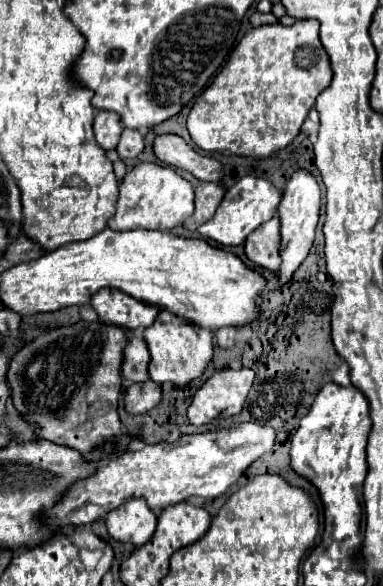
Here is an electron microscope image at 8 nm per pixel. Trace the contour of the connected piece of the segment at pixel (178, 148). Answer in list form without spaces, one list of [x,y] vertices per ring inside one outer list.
[[[160,134],[154,140],[154,154],[164,164],[182,168],[204,182],[222,180],[222,164],[216,158],[202,156],[178,134]]]

